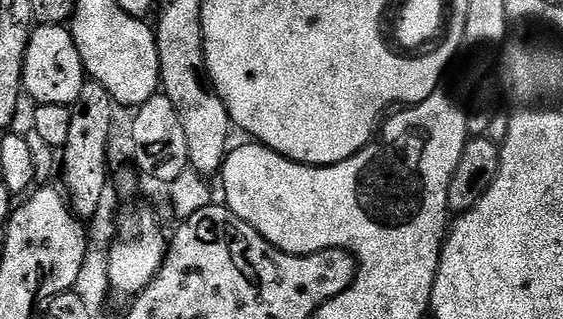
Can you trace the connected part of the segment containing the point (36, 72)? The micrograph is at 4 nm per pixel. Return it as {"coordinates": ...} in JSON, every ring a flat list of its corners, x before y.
{"coordinates":[[38,25,30,34,26,48,26,58,22,68,22,89,31,97,31,102,47,105,71,106,80,95,80,87,88,80,86,69,82,66,80,51,76,49,74,37,66,25]]}

